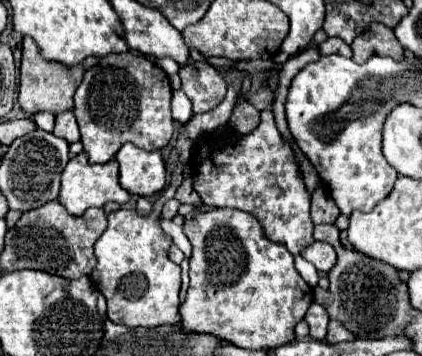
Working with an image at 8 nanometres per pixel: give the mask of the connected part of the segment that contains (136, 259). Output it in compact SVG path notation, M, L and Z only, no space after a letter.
M182 126L176 147L179 159L174 179L163 194L153 204L150 215L138 215L132 209L120 209L108 215L108 229L96 241L96 267L92 271L92 281L98 291L108 301L108 319L112 323L122 323L126 327L158 327L158 325L176 325L180 323L178 313L178 291L180 291L180 265L168 259L168 249L172 239L164 235L160 227L161 211L164 203L172 199L183 181L184 163L194 152L194 143L186 136Z

